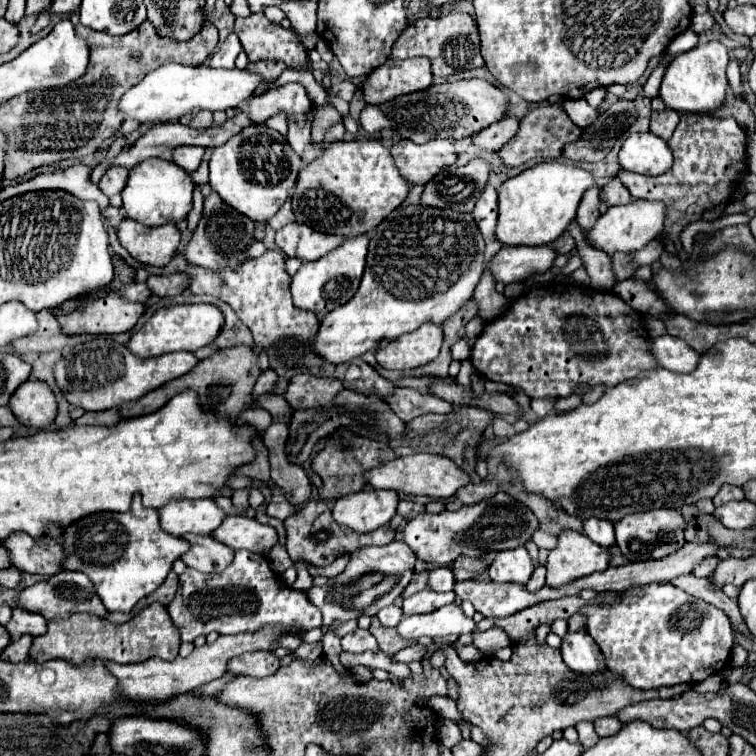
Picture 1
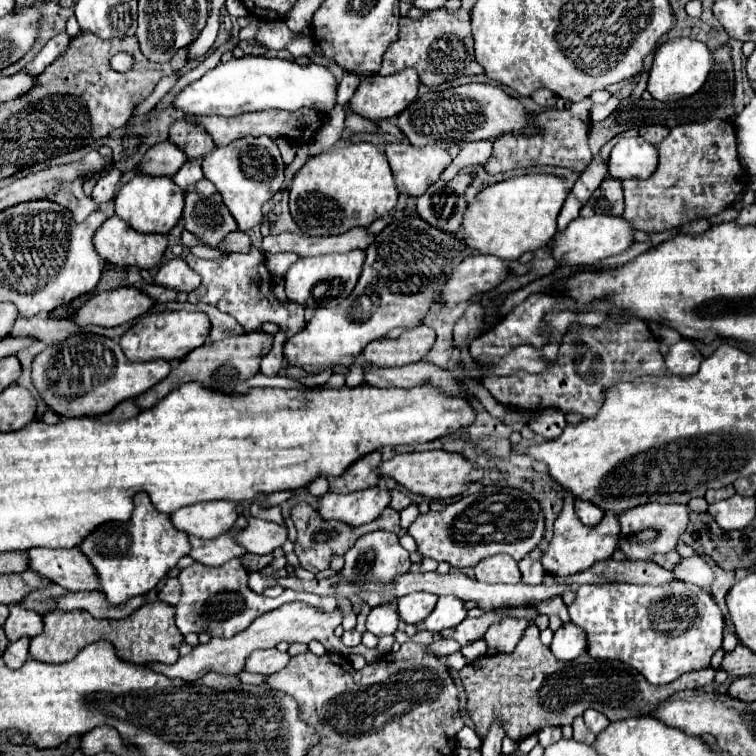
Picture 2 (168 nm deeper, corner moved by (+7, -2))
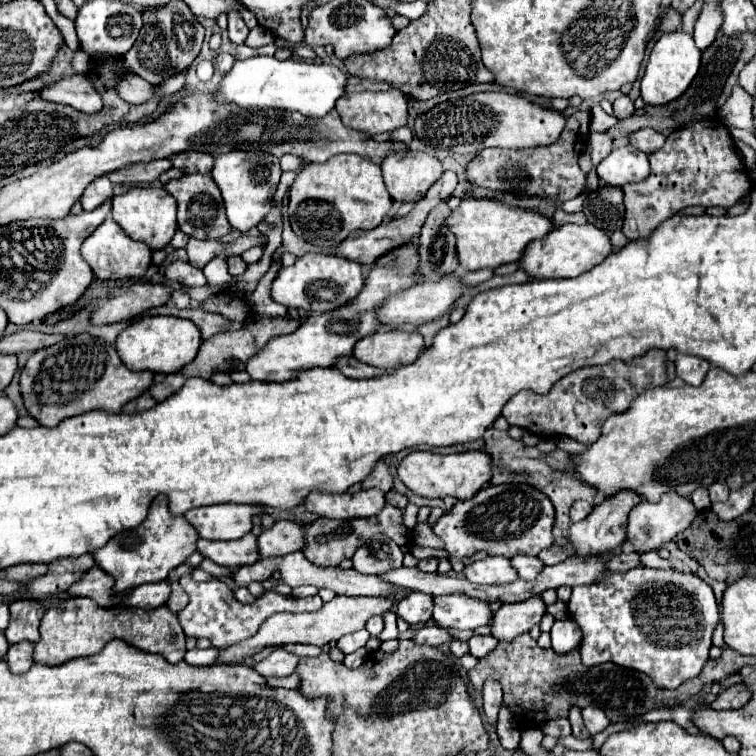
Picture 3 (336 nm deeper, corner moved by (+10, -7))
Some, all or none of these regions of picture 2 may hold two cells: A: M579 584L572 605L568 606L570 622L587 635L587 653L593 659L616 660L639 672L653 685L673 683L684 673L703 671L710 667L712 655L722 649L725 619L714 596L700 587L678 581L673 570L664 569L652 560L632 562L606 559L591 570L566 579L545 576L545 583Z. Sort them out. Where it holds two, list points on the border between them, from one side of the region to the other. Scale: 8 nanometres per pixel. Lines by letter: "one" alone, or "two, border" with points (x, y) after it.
A: two, border (678, 581), (669, 585), (604, 582), (600, 584), (584, 583), (581, 586)

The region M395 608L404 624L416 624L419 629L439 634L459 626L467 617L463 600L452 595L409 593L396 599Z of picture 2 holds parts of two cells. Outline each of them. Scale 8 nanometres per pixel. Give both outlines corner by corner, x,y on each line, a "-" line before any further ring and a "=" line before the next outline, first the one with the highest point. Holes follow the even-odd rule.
414,592
409,595
397,598
395,601
395,608
398,616
404,624
421,624
433,607
436,607
439,596
427,592
=
452,595
439,596
436,607
433,607
433,611
418,627
422,630
441,634
444,630
459,626
462,620
467,617
466,612
463,600

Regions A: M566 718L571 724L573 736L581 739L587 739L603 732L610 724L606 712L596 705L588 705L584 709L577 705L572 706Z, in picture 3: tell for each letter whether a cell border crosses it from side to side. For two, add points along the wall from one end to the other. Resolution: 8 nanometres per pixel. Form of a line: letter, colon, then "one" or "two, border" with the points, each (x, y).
A: two, border (582, 709), (581, 717), (586, 730), (591, 736)

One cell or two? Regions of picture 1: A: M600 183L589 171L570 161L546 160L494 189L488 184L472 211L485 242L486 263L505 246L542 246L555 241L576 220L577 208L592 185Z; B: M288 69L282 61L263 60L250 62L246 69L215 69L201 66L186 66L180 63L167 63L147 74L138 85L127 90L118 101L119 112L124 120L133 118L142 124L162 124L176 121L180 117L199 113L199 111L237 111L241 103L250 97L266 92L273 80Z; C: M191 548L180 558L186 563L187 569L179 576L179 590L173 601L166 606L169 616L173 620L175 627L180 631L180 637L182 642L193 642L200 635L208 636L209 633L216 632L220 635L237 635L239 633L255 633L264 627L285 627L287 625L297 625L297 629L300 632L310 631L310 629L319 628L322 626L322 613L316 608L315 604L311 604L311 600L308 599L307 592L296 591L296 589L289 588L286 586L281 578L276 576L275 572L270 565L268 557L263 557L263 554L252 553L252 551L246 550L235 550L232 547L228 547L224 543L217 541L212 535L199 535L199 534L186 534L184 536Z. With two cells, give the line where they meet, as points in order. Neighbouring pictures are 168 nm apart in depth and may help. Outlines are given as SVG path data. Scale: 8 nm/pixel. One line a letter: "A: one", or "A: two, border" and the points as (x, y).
A: two, border (496, 190), (497, 219), (494, 226), (494, 235), (502, 244)
B: two, border (246, 68), (257, 72), (264, 79), (263, 86), (255, 95)
C: two, border (236, 550), (231, 562), (218, 572), (205, 572), (191, 566), (187, 567)

